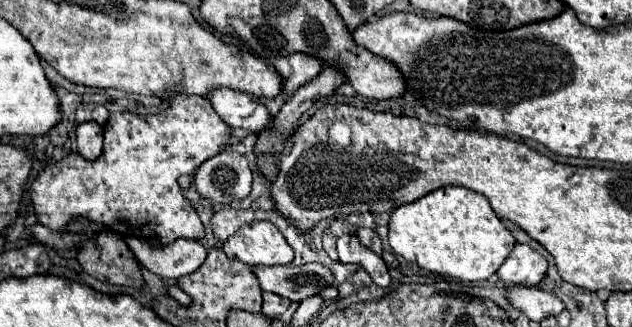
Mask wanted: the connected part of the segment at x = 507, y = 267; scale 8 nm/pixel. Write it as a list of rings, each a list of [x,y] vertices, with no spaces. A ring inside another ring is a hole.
[[[515,244],[513,252],[497,270],[499,280],[509,286],[537,286],[547,272],[547,260],[525,244]]]

